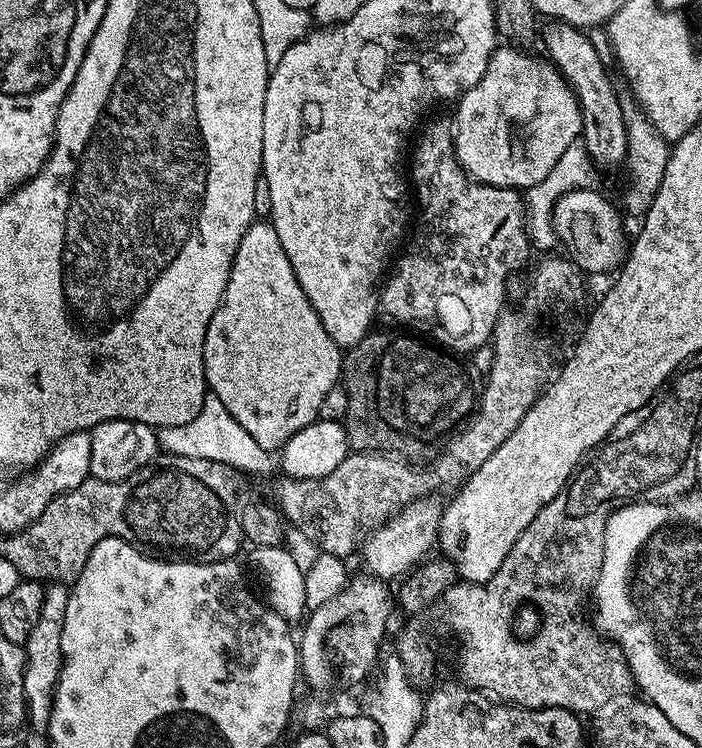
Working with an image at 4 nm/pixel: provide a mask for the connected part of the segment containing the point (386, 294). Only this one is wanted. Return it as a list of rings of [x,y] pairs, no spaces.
[[[444,120],[426,124],[423,125],[424,133],[416,140],[416,149],[410,152],[410,184],[414,189],[415,203],[416,200],[420,203],[420,221],[416,224],[412,241],[411,236],[407,241],[408,253],[400,261],[395,261],[396,269],[394,264],[392,277],[391,272],[387,277],[388,285],[386,280],[379,293],[378,312],[381,317],[389,316],[396,323],[393,325],[415,330],[425,337],[433,336],[428,338],[453,353],[475,354],[491,341],[500,313],[505,311],[508,275],[518,271],[528,260],[530,241],[526,200],[515,188],[495,188],[476,183],[456,161],[456,148],[452,144],[453,125]]]

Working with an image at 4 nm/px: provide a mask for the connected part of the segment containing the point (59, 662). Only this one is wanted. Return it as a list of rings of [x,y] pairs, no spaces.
[[[49,583],[44,588],[41,610],[36,621],[28,632],[28,639],[24,641],[24,703],[26,716],[32,724],[40,730],[47,729],[50,710],[52,709],[52,691],[56,689],[56,682],[60,677],[60,668],[64,664],[62,658],[62,618],[68,601],[69,585]]]

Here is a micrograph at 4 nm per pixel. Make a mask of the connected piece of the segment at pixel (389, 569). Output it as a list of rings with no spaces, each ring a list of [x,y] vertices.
[[[425,498],[415,500],[410,506],[402,509],[393,520],[387,520],[385,524],[372,533],[362,545],[364,552],[364,564],[369,573],[392,582],[395,576],[403,577],[411,573],[429,555],[431,548],[435,549],[440,534],[441,505],[435,504],[435,499]]]

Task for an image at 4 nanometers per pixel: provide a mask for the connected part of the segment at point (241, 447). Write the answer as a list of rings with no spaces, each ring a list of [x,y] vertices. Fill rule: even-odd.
[[[207,395],[202,402],[202,410],[198,410],[197,416],[186,426],[170,426],[161,428],[158,432],[158,444],[167,455],[181,456],[182,458],[206,458],[214,462],[229,464],[237,473],[249,472],[252,476],[264,476],[274,468],[273,453],[268,452],[250,434],[246,434],[243,426],[222,406],[217,396]]]

